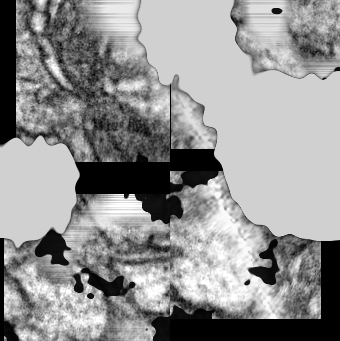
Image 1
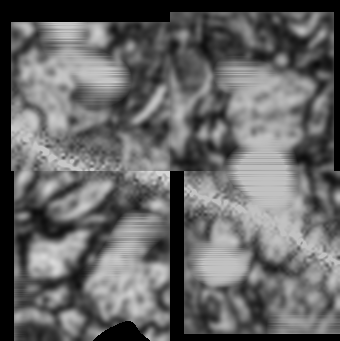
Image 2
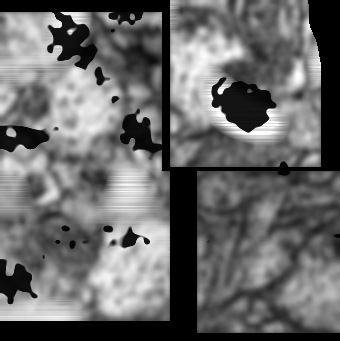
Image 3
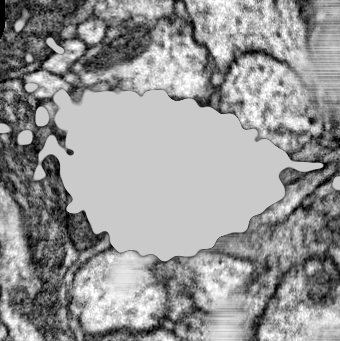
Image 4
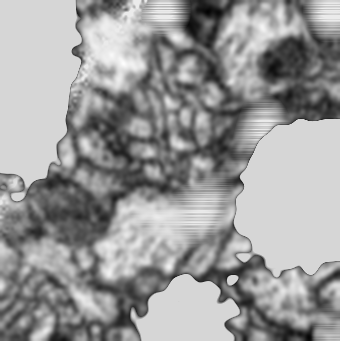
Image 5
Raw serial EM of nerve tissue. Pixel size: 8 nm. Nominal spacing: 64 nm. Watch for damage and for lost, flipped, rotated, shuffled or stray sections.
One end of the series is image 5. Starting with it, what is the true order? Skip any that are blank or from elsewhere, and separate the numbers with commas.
5, 3, 2, 1, 4

